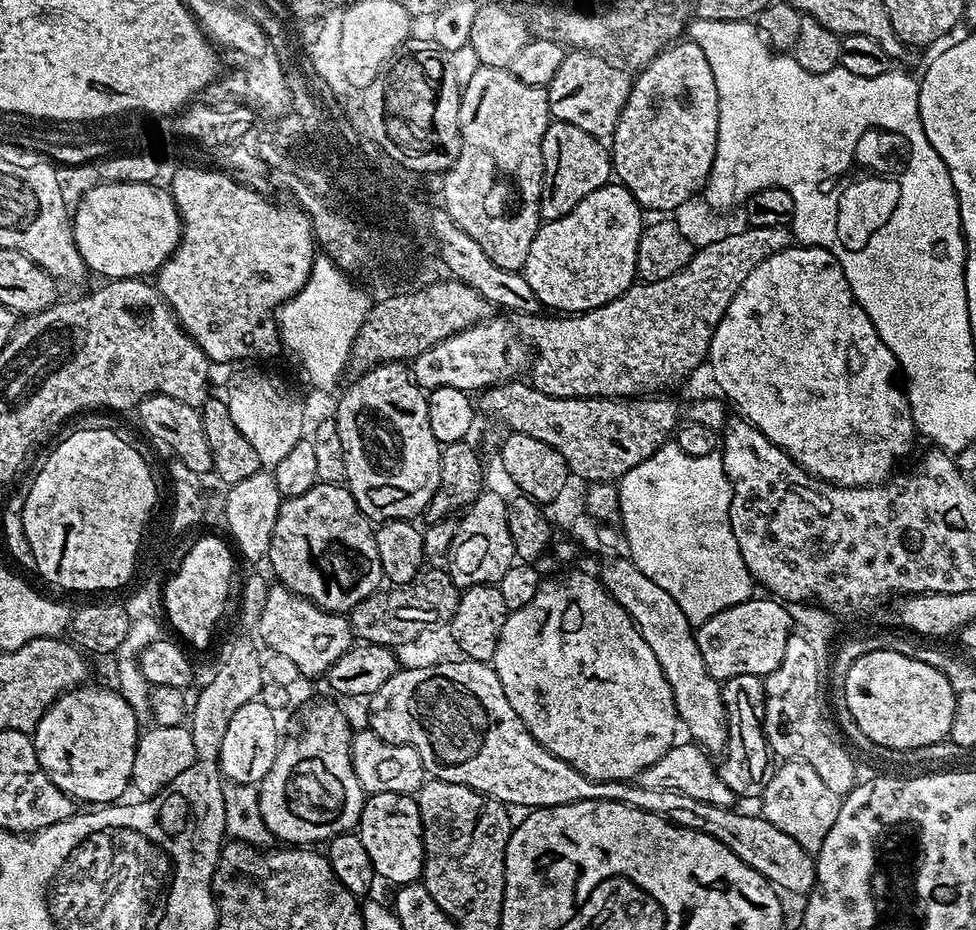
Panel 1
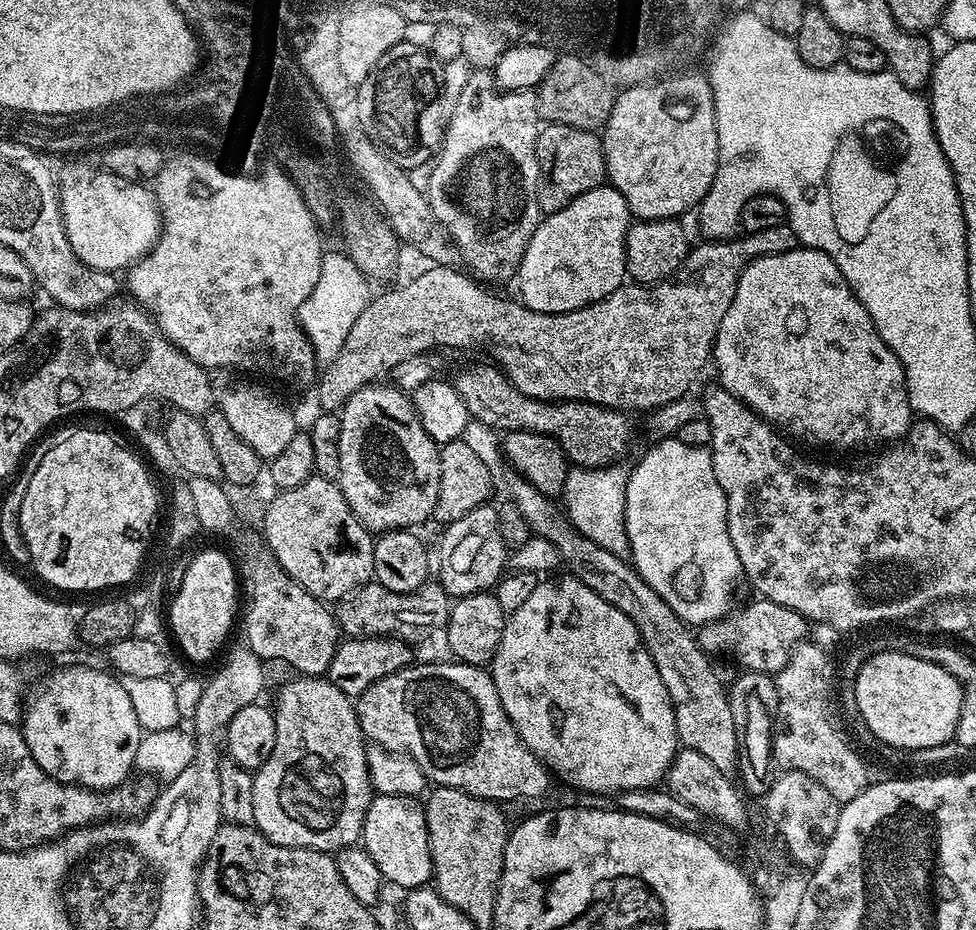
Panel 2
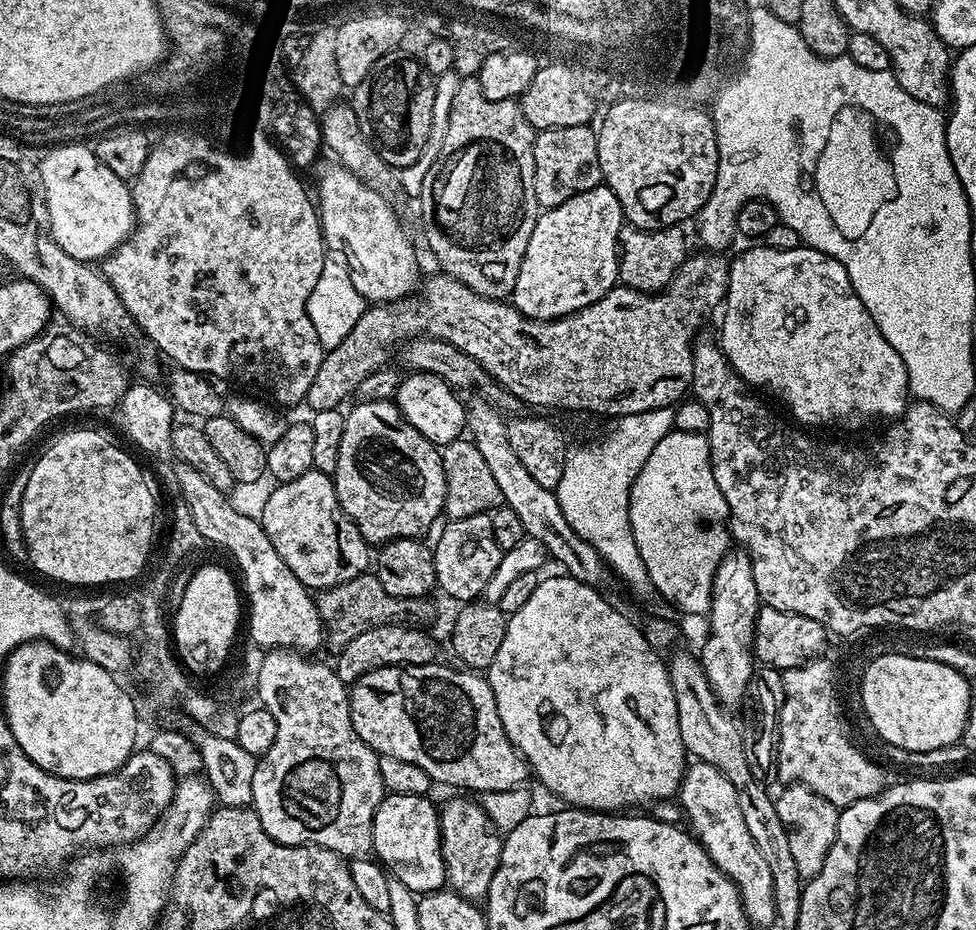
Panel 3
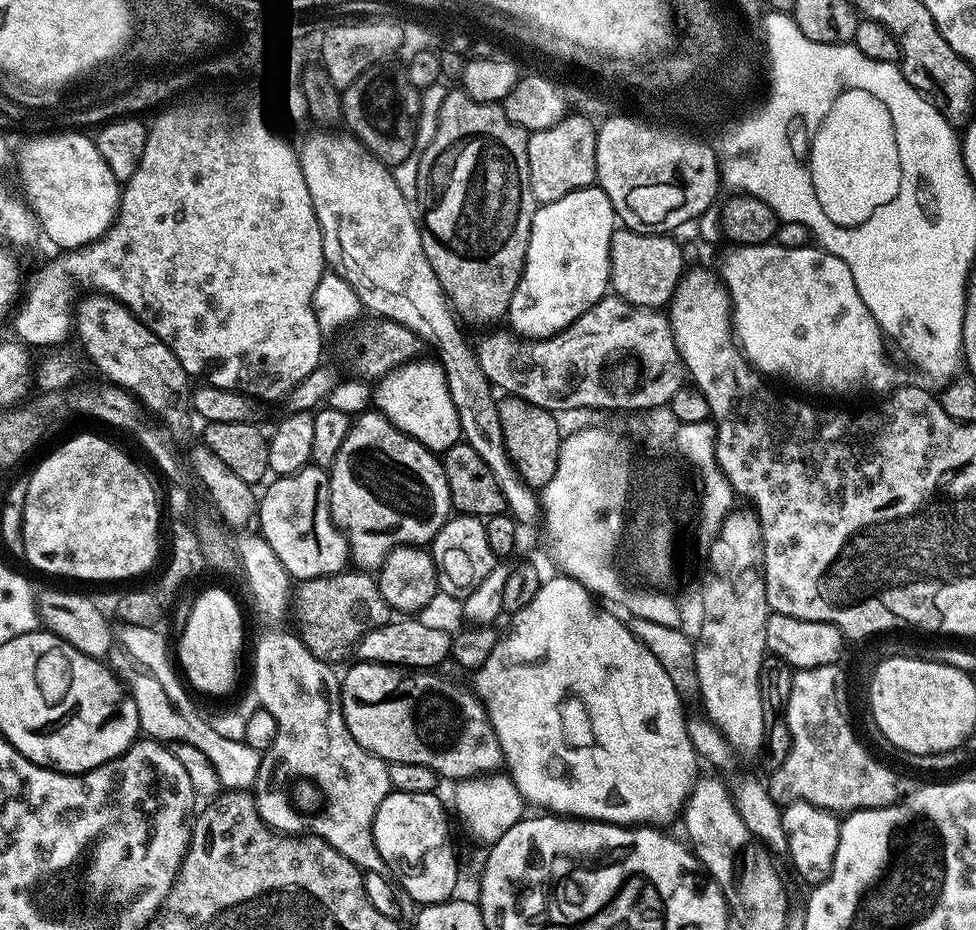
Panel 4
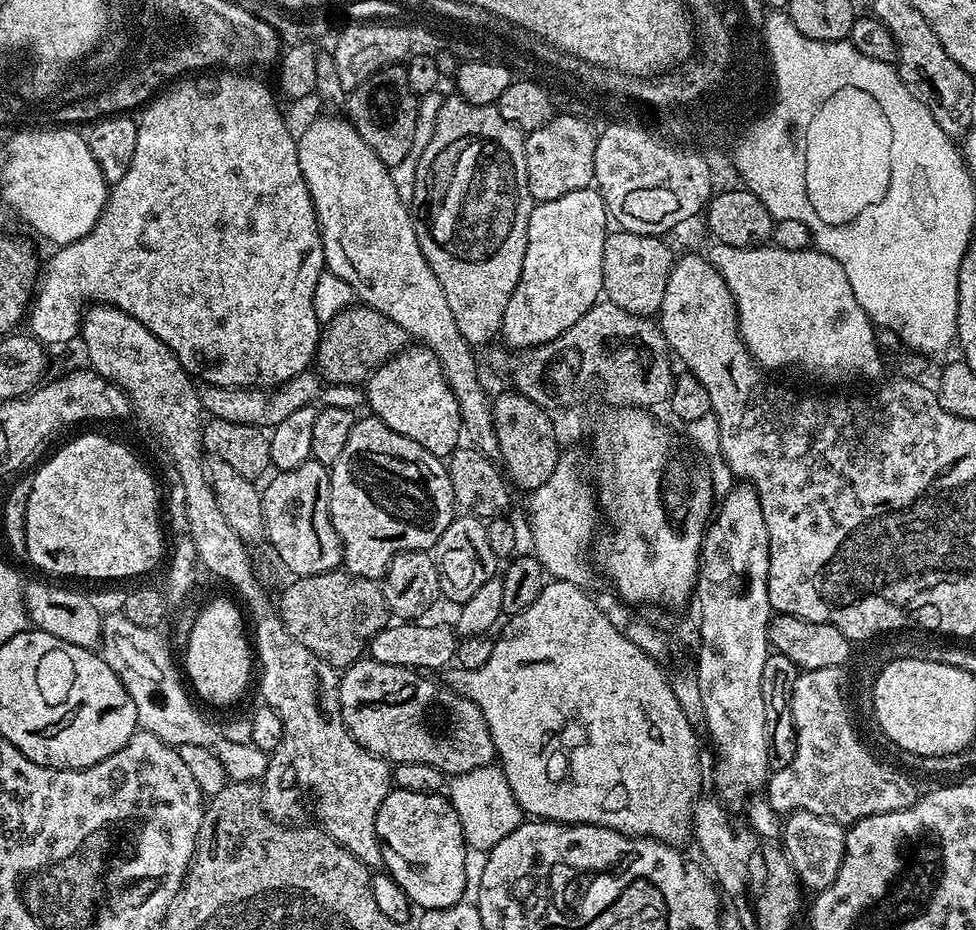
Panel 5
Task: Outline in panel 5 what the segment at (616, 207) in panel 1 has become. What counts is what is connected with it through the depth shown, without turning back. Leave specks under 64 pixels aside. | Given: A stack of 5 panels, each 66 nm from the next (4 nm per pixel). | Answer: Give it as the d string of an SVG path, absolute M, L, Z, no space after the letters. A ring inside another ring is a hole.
M592 186L533 207L522 274L514 294L510 294L500 327L502 340L512 350L533 348L558 338L596 307L604 290L602 250L609 231L608 208Z

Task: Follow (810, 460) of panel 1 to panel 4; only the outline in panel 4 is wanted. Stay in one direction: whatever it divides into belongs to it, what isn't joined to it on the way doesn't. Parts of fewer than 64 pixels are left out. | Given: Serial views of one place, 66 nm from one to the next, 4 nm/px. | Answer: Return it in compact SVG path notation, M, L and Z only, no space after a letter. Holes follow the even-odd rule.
M769 242L767 244L741 244L729 247L724 261L718 267L718 275L728 290L728 298L732 302L732 330L734 339L744 355L744 359L760 373L761 377L777 376L780 380L789 380L796 388L804 392L817 392L820 396L884 396L897 387L896 368L888 364L888 352L884 349L886 337L878 326L874 314L866 310L866 302L862 302L862 294L858 294L858 286L854 286L854 274L850 274L850 266L842 262L834 254L824 251L819 246L806 248L783 248L781 244Z

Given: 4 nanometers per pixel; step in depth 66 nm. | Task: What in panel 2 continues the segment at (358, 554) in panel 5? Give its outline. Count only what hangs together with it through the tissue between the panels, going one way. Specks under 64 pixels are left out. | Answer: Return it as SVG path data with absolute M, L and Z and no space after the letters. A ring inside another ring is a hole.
M388 382L368 384L345 402L338 412L340 418L340 479L342 494L350 510L369 532L392 532L395 528L415 529L431 517L440 485L440 448L426 434L413 397Z

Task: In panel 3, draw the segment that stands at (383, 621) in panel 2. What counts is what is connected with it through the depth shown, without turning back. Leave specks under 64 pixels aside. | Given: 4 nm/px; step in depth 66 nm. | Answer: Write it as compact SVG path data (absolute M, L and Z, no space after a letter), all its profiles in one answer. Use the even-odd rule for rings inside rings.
M367 572L350 582L340 583L336 587L323 589L316 598L319 614L326 625L326 644L337 652L353 638L358 638L366 630L386 624L407 624L424 626L433 616L433 601L419 596L418 598L398 598L386 594L375 573Z

